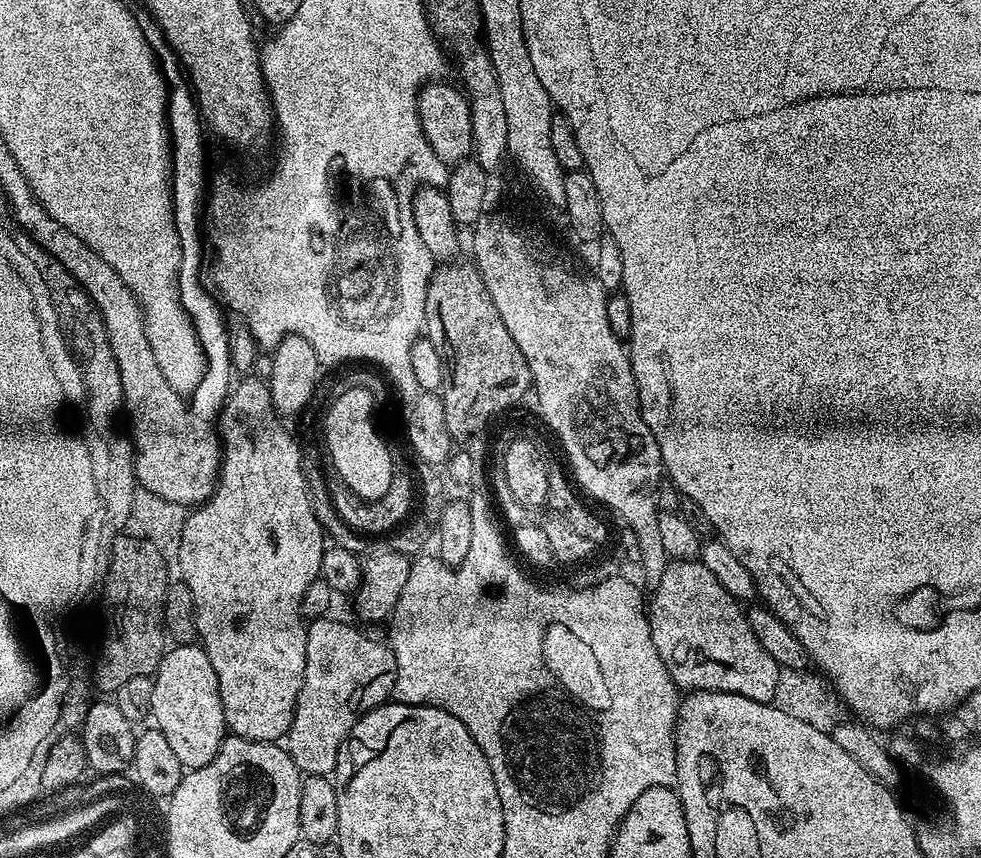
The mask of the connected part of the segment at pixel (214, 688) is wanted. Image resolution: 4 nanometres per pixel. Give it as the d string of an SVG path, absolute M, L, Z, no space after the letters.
M199 643L176 644L165 652L158 670L154 673L154 702L151 719L162 734L166 734L166 742L174 749L174 755L185 770L206 766L218 754L226 735L222 698L218 690L218 674Z

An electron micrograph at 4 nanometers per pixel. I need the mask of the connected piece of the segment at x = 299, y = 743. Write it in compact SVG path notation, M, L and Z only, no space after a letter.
M331 618L313 619L307 625L306 670L302 690L296 699L296 709L291 726L288 727L286 747L294 766L304 776L331 777L336 772L336 763L341 746L352 732L352 727L371 708L377 708L393 695L396 687L396 655L387 643L375 640L340 620Z

